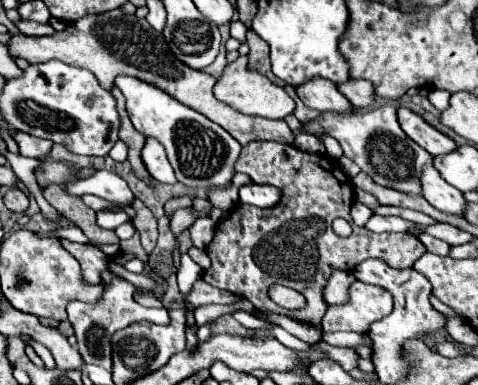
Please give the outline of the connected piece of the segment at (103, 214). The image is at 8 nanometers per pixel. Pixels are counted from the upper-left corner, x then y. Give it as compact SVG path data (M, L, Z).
M123 209L121 211L99 211L97 213L97 223L105 229L115 229L127 221L129 221L129 215Z

